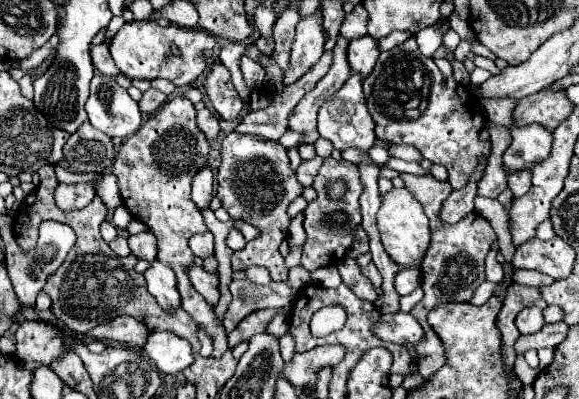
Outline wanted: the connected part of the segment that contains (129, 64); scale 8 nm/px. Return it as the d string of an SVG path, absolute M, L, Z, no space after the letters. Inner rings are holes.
M131 21L131 23L125 23L111 39L109 51L119 71L129 79L153 81L157 77L165 77L175 87L185 87L207 73L209 67L207 67L205 53L211 51L213 47L215 47L213 35L201 29L185 29L177 25L159 27L155 21ZM171 45L177 45L181 55L173 55Z

